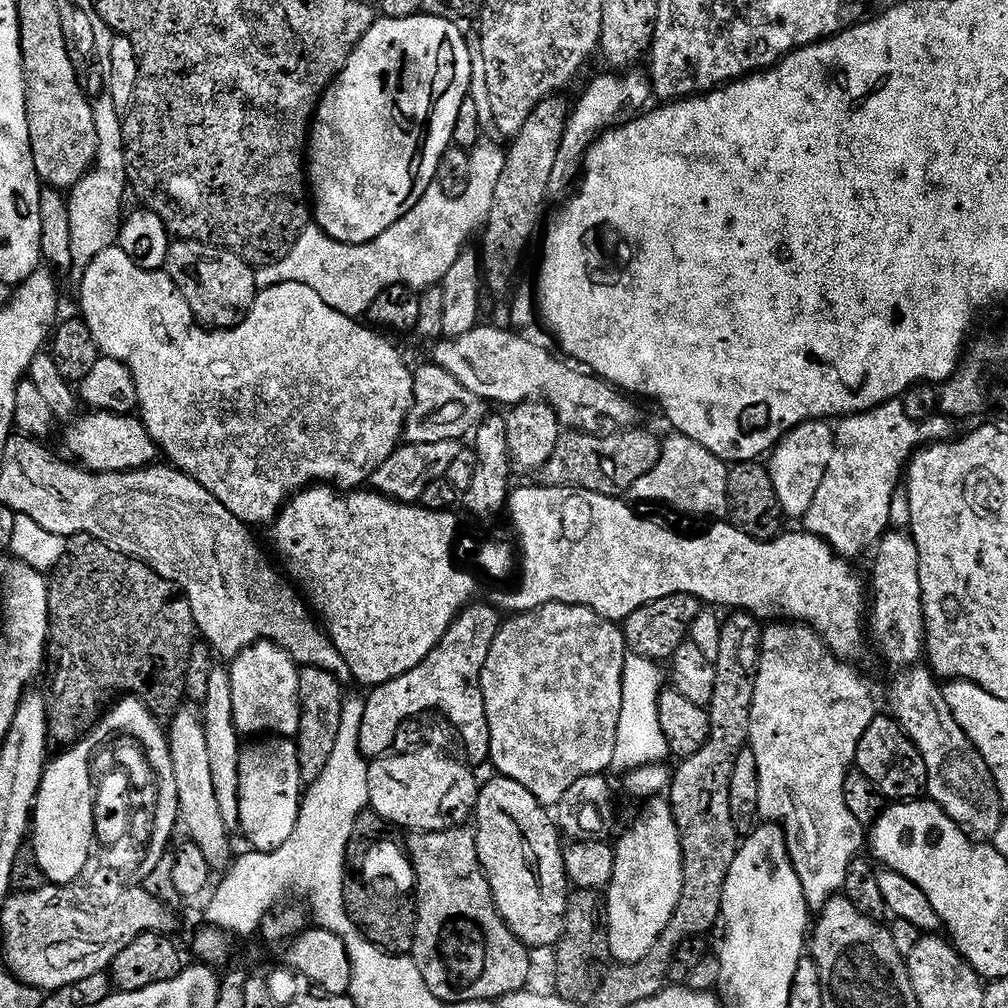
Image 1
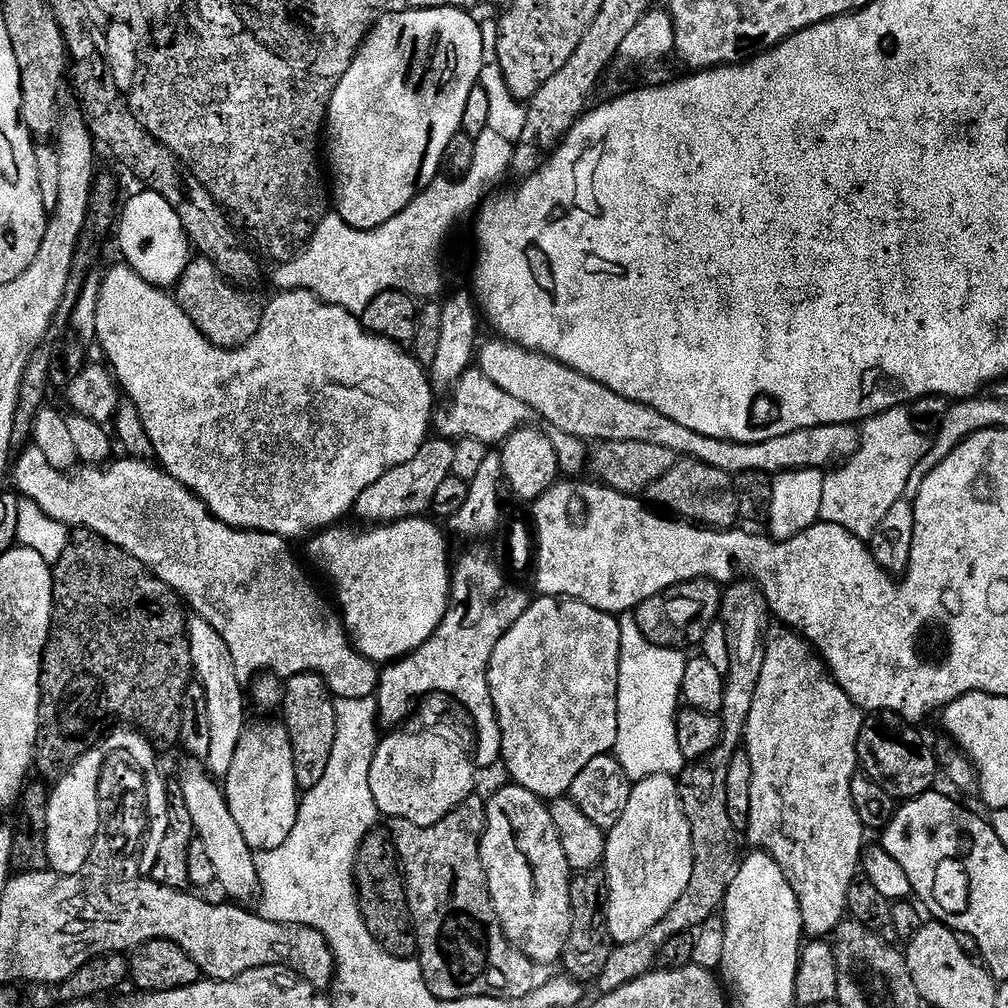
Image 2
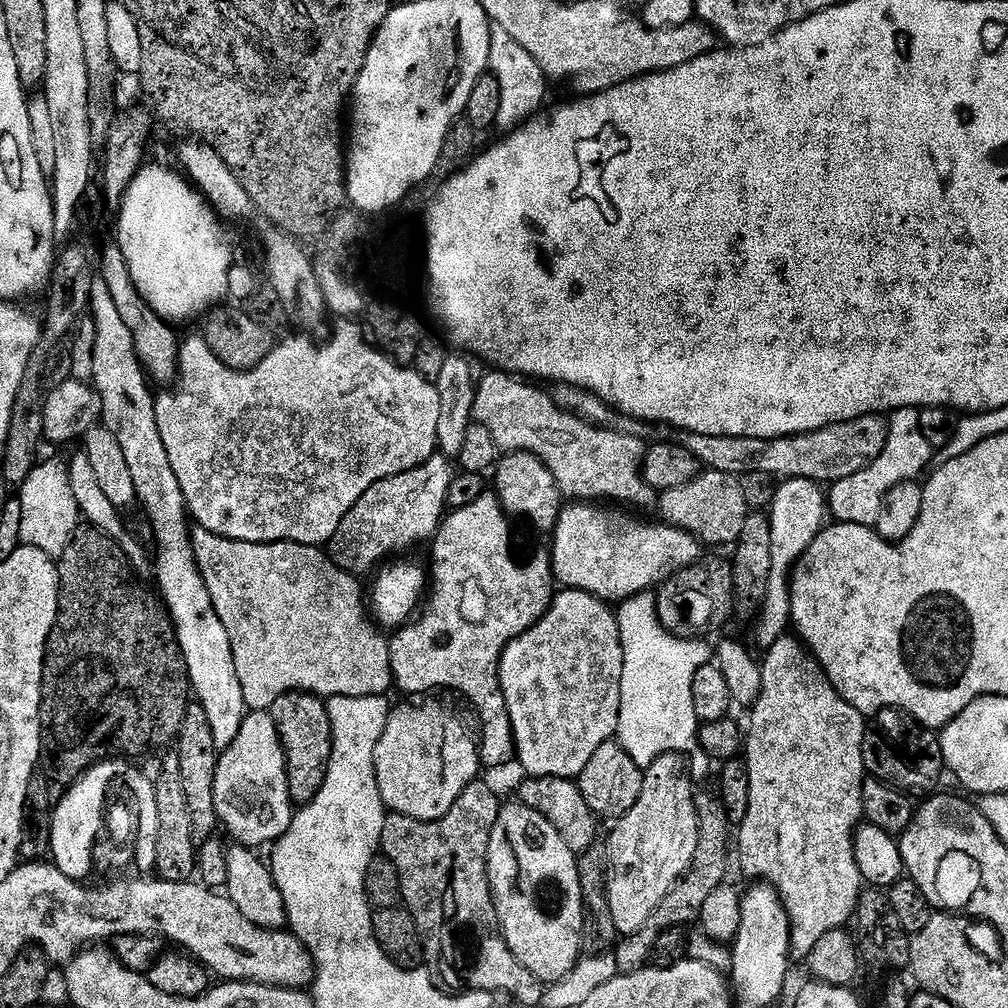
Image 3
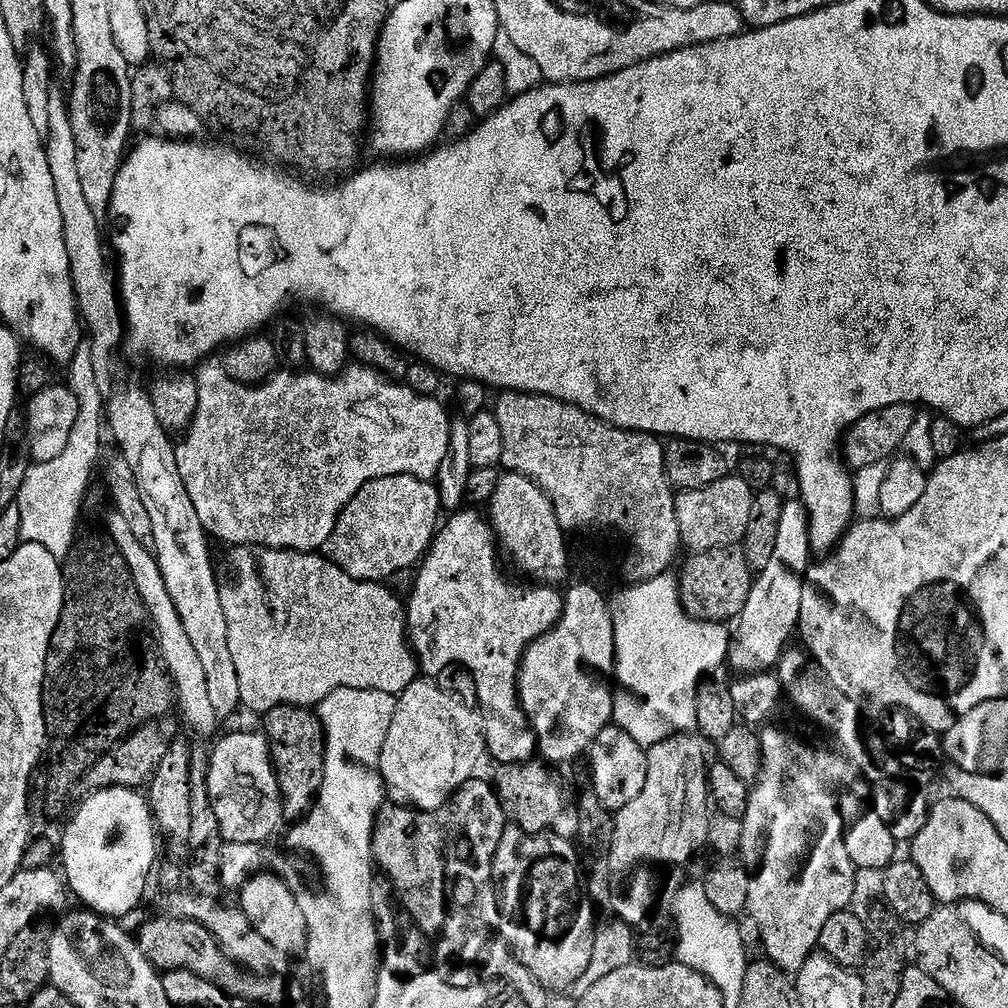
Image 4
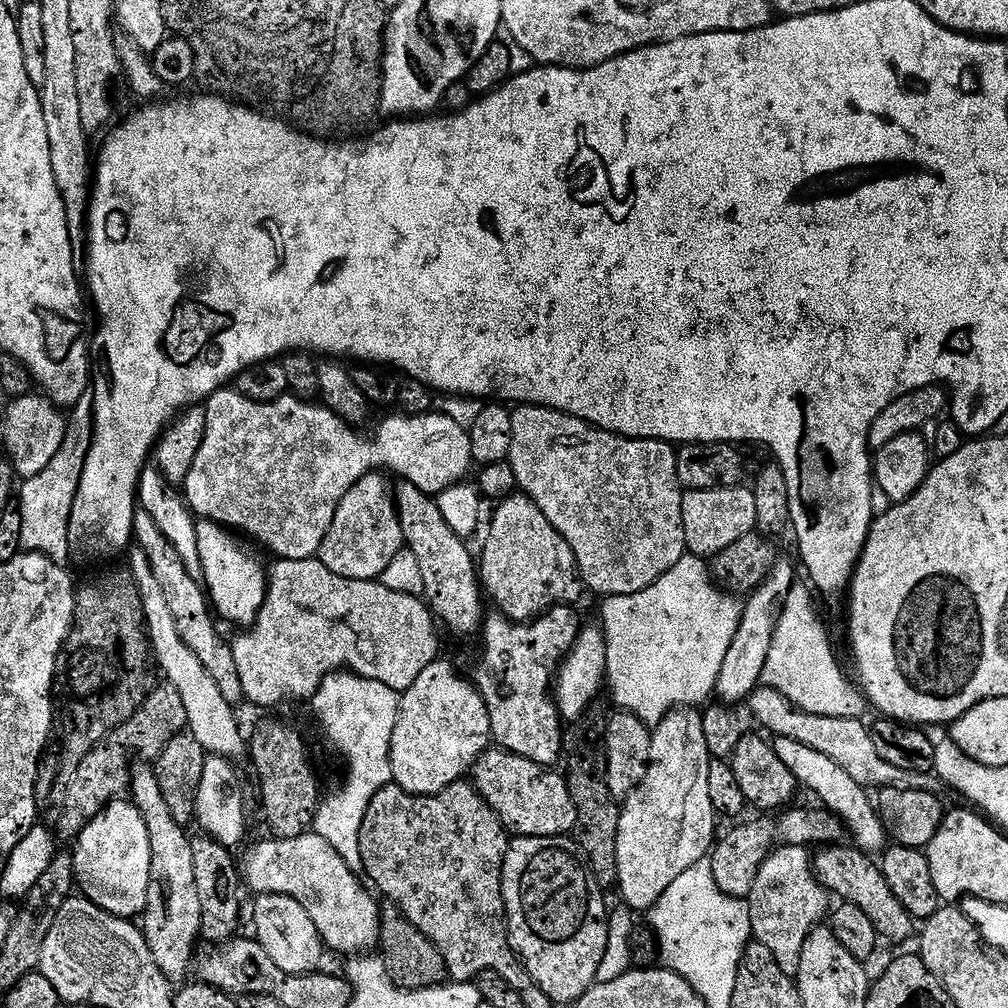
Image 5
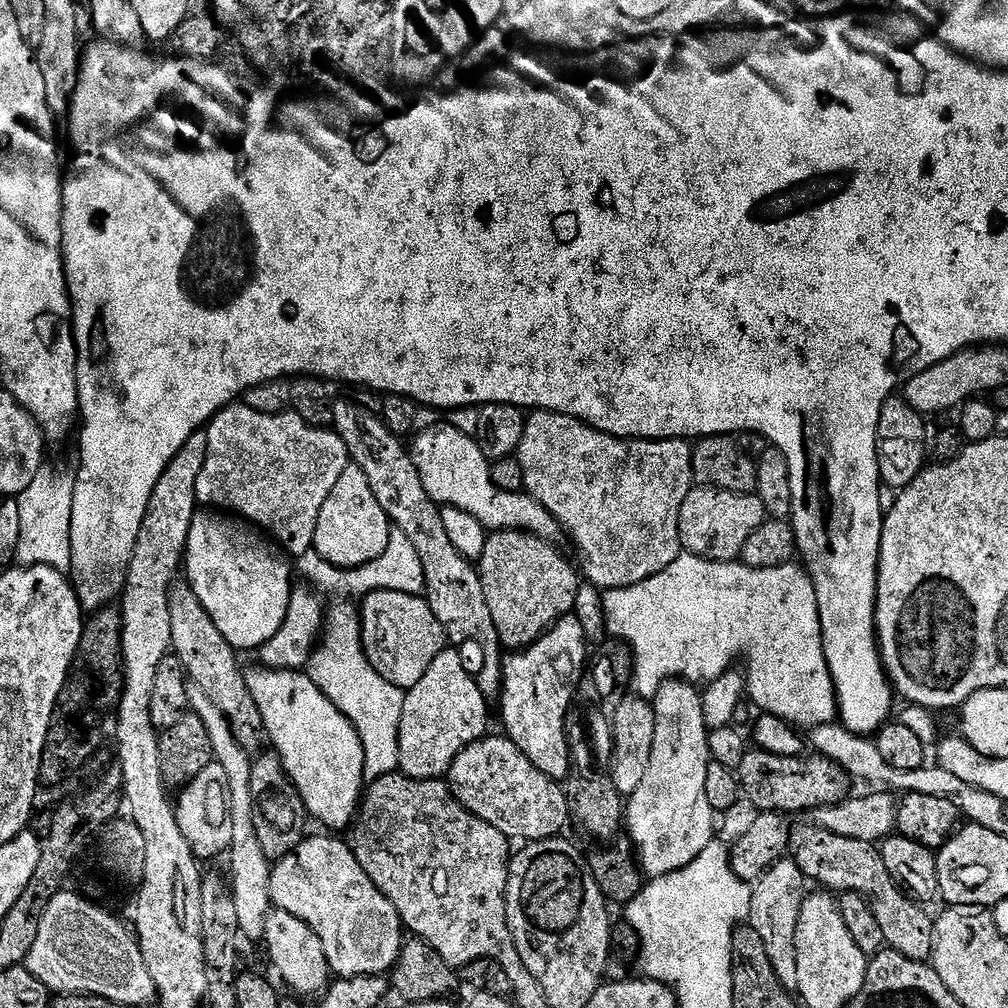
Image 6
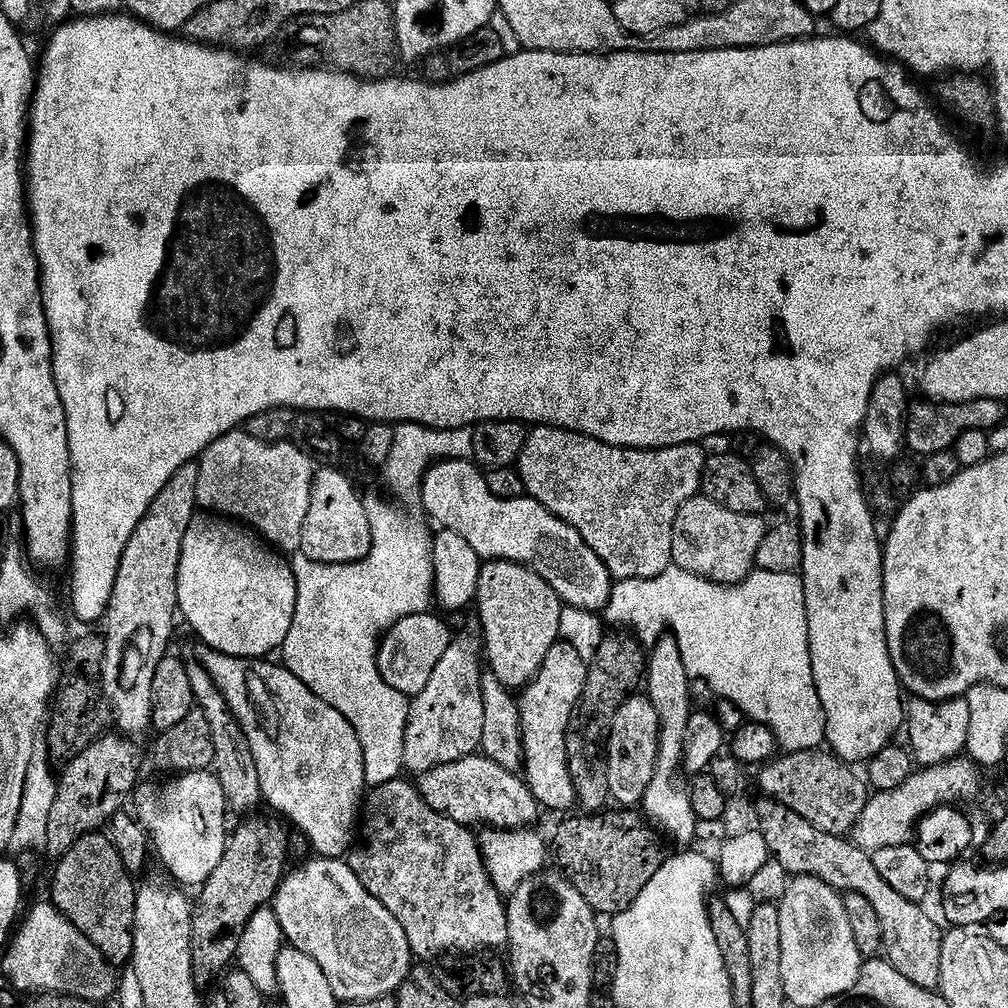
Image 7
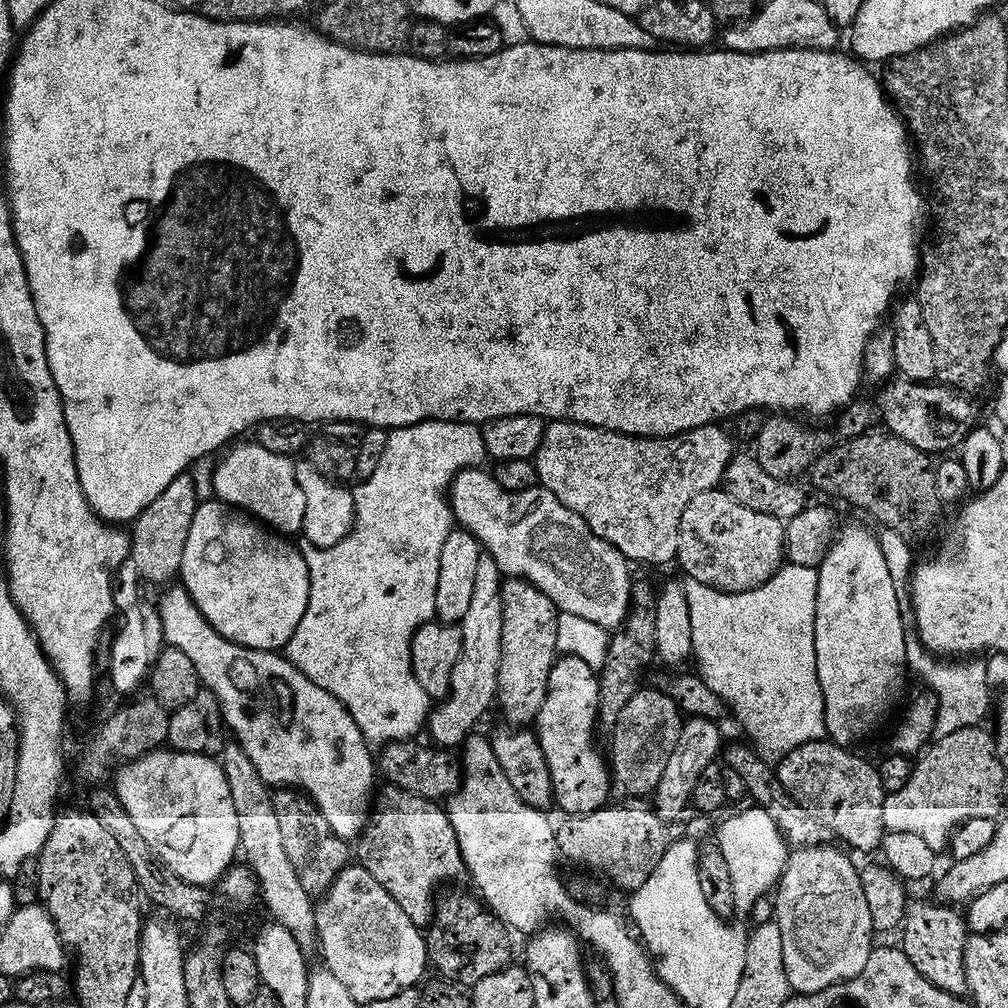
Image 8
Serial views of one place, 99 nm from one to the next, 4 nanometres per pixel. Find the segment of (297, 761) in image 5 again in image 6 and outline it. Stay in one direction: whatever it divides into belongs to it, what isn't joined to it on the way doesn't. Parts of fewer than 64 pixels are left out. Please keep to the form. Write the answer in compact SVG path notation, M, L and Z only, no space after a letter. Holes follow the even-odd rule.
M265 750L255 759L252 766L252 792L255 800L256 809L256 826L258 840L264 847L265 854L272 862L281 860L283 856L289 856L296 851L296 847L306 838L304 827L310 824L308 811L304 809L304 802L300 797L295 785L292 784L291 778L288 777L288 771L284 768L284 762L274 751Z

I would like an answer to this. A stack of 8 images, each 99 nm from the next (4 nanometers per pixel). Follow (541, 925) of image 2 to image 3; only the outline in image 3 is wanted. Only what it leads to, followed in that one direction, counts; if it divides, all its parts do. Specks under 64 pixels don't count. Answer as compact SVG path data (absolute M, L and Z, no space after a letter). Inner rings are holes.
M513 802L513 804L505 803L498 814L498 822L494 822L494 830L490 834L490 846L488 847L488 881L492 887L492 901L498 914L500 932L510 946L514 958L518 958L521 966L530 974L538 977L545 985L549 986L556 983L557 980L566 978L582 957L582 945L584 942L584 903L582 902L582 882L578 878L578 856L577 853L570 850L570 846L566 846L562 834L558 834L558 830L554 830L554 826L550 826L550 822L546 818L542 818L542 814L530 810L530 806L519 802Z

